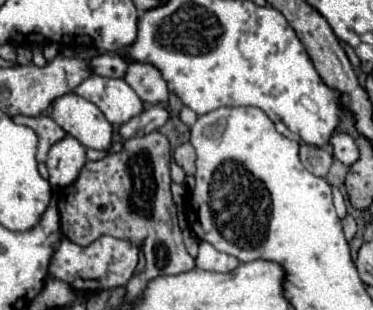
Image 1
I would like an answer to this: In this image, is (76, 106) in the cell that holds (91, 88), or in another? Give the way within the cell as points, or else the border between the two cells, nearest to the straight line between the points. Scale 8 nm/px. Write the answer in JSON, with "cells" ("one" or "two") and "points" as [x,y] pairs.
{"cells":"two","points":[[73,92],[86,98],[89,102],[93,102],[101,110],[103,116],[112,124],[112,127],[115,128]]}

